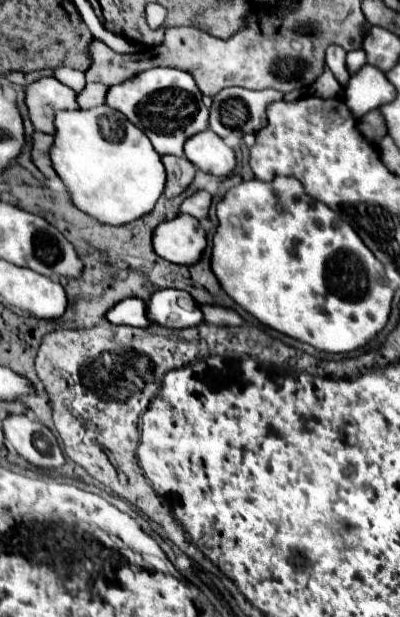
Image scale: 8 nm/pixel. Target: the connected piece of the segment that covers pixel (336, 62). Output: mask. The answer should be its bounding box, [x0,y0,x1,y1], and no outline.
[325,44,349,86]

